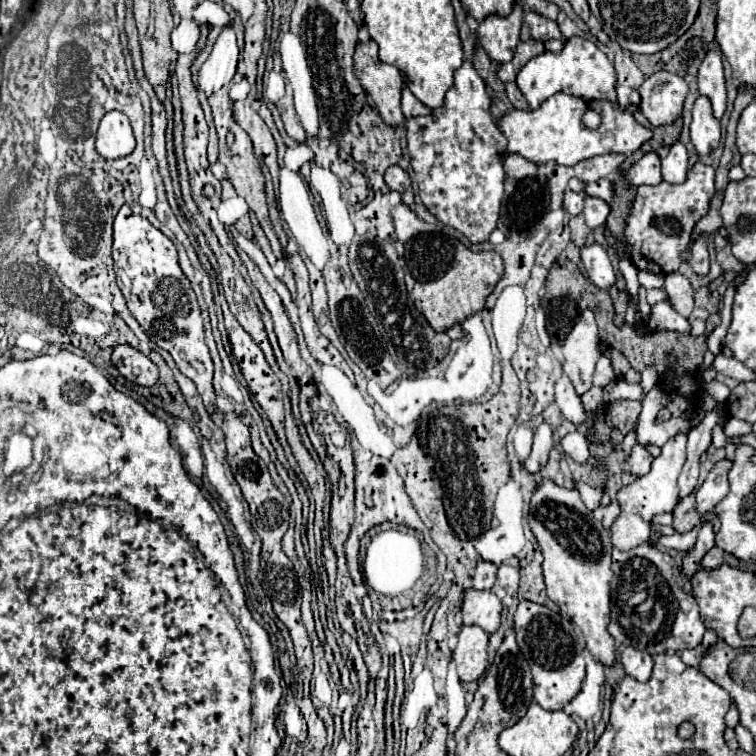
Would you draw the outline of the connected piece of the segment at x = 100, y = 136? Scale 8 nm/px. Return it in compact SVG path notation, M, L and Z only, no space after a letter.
M110 111L102 117L96 133L96 151L104 159L120 159L134 151L136 141L130 121L120 111Z

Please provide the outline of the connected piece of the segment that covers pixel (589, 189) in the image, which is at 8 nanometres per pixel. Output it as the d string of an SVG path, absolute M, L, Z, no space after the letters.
M600 179L596 183L590 183L584 187L584 195L598 197L598 199L604 199L606 203L610 203L612 201L612 183L608 179Z

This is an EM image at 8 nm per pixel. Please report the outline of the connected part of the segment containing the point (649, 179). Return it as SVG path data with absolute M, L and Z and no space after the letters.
M646 153L640 161L636 161L630 169L622 173L622 179L630 187L640 185L658 185L662 181L660 177L660 159L656 153Z

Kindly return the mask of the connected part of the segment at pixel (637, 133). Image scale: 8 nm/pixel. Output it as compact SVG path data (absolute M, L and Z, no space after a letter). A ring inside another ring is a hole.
M556 93L554 97L546 99L536 111L518 111L512 109L496 119L498 129L508 139L508 153L520 153L522 157L546 165L546 163L558 163L558 165L576 165L584 159L602 155L602 153L622 153L632 155L638 151L646 141L652 139L652 129L646 129L634 121L634 117L626 111L622 111L618 105L612 105L608 101L592 101L586 103L582 99L576 99L566 93ZM600 105L602 123L598 129L590 131L582 123L582 115L586 109L596 109Z

